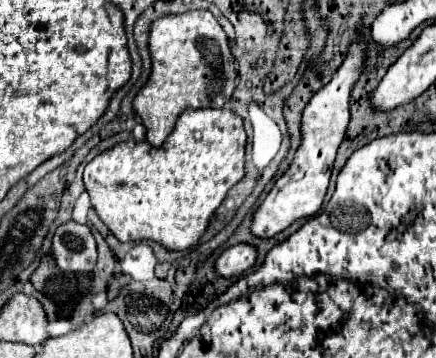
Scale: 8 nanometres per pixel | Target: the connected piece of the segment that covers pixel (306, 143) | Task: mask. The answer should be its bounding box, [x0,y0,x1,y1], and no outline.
[250,42,366,238]

